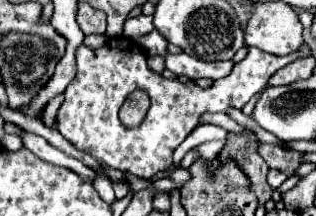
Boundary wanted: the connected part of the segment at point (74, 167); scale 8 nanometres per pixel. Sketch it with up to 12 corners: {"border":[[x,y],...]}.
{"border":[[35,133],[23,135],[23,145],[39,159],[67,167],[93,183],[95,171],[61,153]]}

